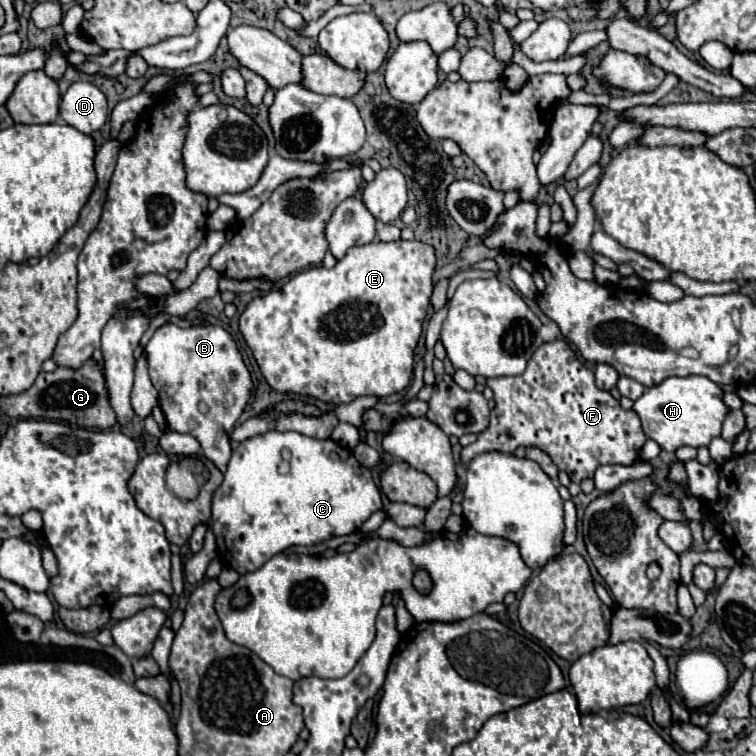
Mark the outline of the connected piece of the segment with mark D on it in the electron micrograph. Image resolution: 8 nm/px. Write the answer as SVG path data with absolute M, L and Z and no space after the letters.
M74 82L62 96L60 116L82 134L100 130L108 118L106 96L90 82Z

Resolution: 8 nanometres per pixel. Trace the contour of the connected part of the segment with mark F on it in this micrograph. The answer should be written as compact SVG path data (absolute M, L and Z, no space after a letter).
M564 340L544 342L528 360L526 372L514 378L492 378L486 382L494 390L494 410L490 414L490 426L478 434L476 442L466 446L460 452L462 466L484 452L504 452L512 454L518 446L536 446L546 452L558 470L564 470L572 482L580 484L584 478L592 478L598 466L604 464L622 464L628 466L638 460L640 450L646 442L646 436L640 426L640 418L634 410L624 410L620 402L596 386L594 372L588 370L574 354L574 350Z

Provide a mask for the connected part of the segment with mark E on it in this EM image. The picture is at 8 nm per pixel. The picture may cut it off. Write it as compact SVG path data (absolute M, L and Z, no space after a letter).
M374 240L364 246L354 246L348 250L348 254L342 260L336 262L334 268L328 270L324 266L318 266L318 268L302 270L294 274L286 284L274 288L274 292L254 298L240 316L240 332L244 340L248 342L248 346L252 348L266 382L282 394L288 392L288 394L298 394L298 396L312 396L312 398L318 398L330 404L348 404L358 396L390 396L410 386L412 368L414 368L414 351L420 340L420 334L422 334L422 324L424 324L424 318L430 306L430 296L434 290L434 282L432 282L434 268L436 268L434 248L418 240L396 240L396 242Z

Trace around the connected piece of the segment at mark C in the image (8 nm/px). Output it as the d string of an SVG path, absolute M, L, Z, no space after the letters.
M268 430L240 442L232 452L224 482L212 498L212 530L222 564L238 574L248 574L288 546L312 546L330 540L332 536L352 534L380 508L380 490L374 484L370 470L364 468L350 450L332 440L318 440L298 432Z

